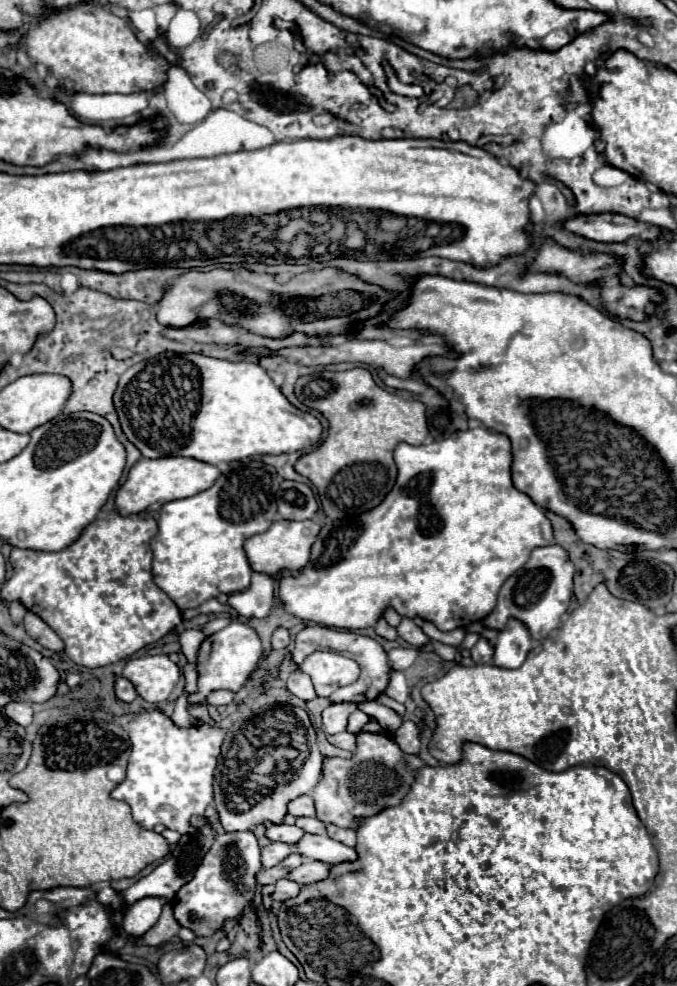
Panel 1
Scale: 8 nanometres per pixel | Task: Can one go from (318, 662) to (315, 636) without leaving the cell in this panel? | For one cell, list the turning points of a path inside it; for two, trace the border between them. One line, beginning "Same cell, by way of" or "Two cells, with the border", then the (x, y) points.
Two cells, with the border (299, 666), (304, 663), (306, 657), (318, 651), (341, 653), (356, 661), (358, 665)

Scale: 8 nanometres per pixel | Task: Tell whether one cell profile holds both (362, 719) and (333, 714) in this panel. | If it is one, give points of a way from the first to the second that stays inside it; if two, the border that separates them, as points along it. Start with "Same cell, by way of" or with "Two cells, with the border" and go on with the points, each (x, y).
Two cells, with the border (347, 729), (347, 720), (349, 719), (349, 716), (357, 708)

